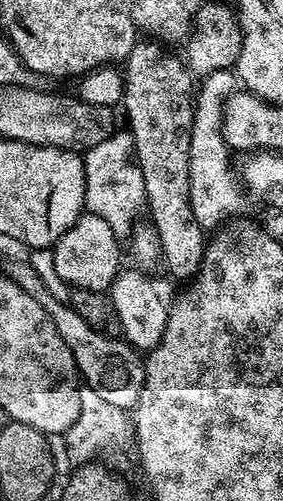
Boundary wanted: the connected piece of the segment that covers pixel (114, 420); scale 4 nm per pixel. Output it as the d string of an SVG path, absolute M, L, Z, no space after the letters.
M86 386L80 389L79 395L81 412L63 435L68 460L77 468L96 460L102 460L106 465L119 470L131 464L133 466L138 446L134 421L128 411L104 401L95 390Z

